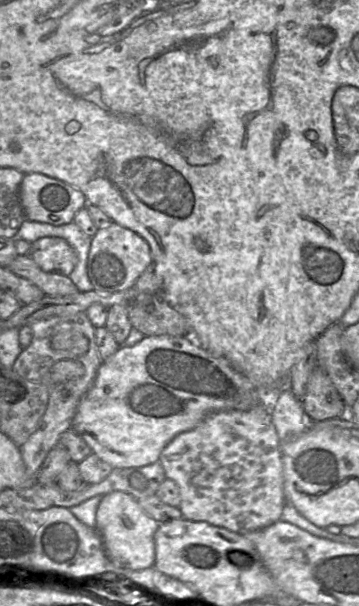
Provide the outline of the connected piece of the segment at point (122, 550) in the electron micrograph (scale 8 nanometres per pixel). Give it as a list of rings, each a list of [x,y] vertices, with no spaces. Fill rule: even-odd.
[[[114,491],[102,496],[96,511],[98,531],[108,557],[117,565],[139,571],[154,566],[154,535],[160,523],[147,515],[131,495]]]

